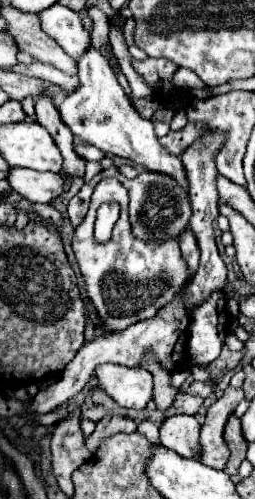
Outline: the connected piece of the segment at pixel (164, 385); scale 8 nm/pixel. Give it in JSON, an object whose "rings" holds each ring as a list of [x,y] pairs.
{"rings":[[[146,352],[144,356],[144,368],[154,376],[154,388],[153,388],[153,398],[156,403],[156,408],[158,410],[168,410],[172,404],[174,404],[174,398],[178,394],[178,388],[174,388],[170,384],[172,380],[172,370],[164,368],[154,356],[152,352]]]}

